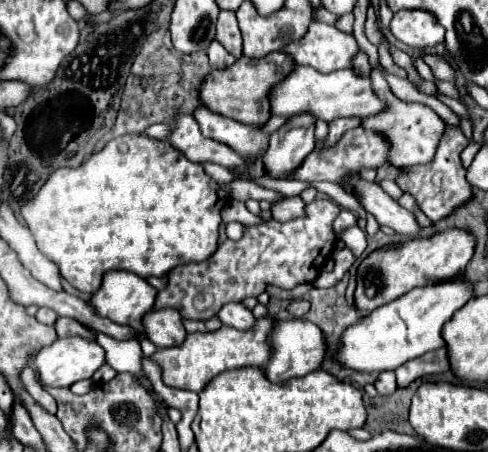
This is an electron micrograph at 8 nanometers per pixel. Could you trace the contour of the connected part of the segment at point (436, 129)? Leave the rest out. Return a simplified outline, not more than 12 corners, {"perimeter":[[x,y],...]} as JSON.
{"perimeter":[[381,69],[375,91],[391,107],[361,125],[387,135],[393,167],[431,163],[445,121],[403,103]]}

